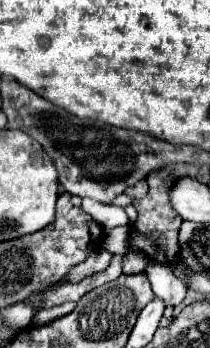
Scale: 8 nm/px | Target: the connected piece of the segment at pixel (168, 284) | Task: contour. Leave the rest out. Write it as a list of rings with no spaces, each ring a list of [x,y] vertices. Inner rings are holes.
[[[151,261],[145,269],[145,275],[151,281],[153,293],[159,297],[165,297],[165,305],[179,305],[183,301],[187,287],[173,275],[167,263]]]

